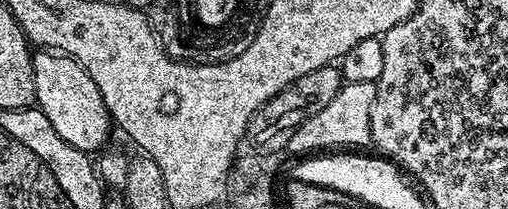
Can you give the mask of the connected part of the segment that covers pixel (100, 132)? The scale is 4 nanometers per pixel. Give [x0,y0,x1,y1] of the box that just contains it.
[31,49,113,153]

